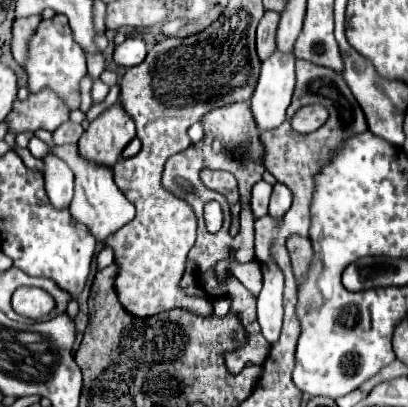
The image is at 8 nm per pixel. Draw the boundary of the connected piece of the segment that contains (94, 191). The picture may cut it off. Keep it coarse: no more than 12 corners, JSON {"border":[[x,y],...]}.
{"border":[[34,136],[36,158],[56,154],[76,174],[70,214],[98,244],[134,218],[112,170],[80,158],[76,146]]}

